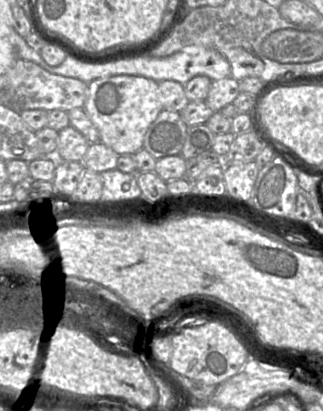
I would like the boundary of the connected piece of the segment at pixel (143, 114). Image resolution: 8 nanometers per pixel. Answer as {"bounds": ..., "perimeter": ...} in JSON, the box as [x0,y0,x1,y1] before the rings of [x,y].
{"bounds":[84,75,163,155],"perimeter":[[[116,75],[88,84],[84,110],[98,130],[100,142],[117,155],[134,155],[143,148],[144,136],[163,110],[158,82],[143,76]]]}

